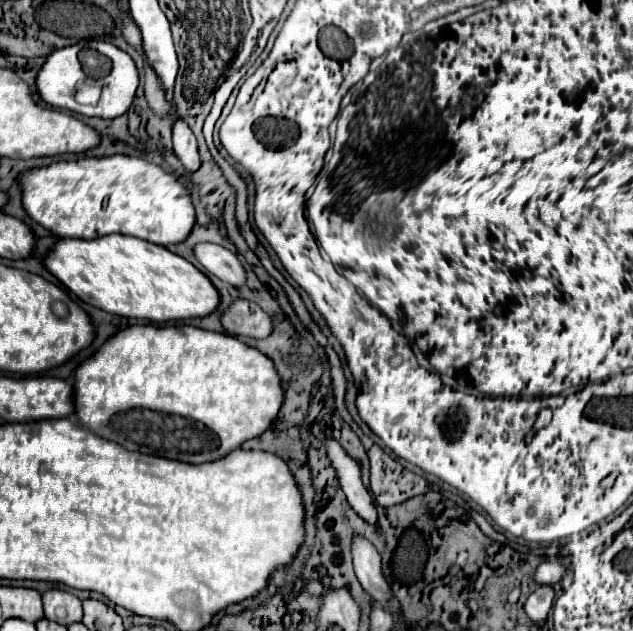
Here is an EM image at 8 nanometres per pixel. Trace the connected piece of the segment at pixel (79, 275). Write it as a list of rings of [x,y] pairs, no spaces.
[[[128,235],[58,239],[46,253],[42,265],[80,301],[120,317],[156,323],[194,319],[212,313],[220,303],[212,281],[192,263],[166,251],[166,247]]]

